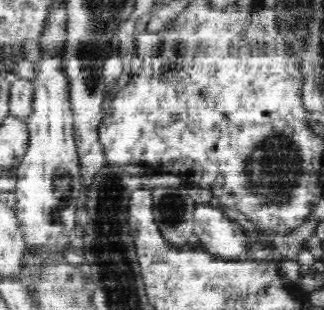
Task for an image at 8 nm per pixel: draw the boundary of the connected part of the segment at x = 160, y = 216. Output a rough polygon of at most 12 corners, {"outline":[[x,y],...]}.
{"outline":[[176,187],[151,189],[154,221],[174,248],[193,234],[197,204]]}

